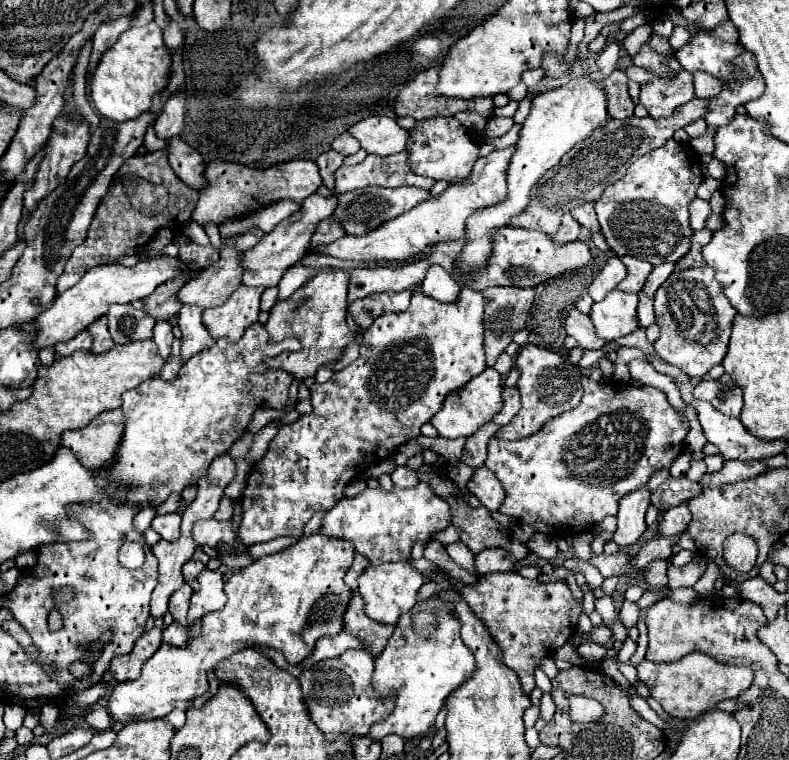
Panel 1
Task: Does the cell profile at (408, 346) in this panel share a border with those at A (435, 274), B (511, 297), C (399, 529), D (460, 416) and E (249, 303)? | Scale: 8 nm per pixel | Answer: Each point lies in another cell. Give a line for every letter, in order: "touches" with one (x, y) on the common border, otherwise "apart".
A: touches (443, 301)
B: touches (484, 328)
C: touches (335, 503)
D: touches (455, 389)
E: apart

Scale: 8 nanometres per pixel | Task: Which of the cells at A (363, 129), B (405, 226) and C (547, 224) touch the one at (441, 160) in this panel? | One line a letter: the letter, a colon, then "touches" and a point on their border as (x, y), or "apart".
A: touches (407, 140)
B: touches (467, 175)
C: apart

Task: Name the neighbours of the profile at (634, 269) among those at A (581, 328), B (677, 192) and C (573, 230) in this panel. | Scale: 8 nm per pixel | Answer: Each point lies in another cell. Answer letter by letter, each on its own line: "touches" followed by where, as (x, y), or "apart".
A: apart
B: touches (638, 258)
C: apart

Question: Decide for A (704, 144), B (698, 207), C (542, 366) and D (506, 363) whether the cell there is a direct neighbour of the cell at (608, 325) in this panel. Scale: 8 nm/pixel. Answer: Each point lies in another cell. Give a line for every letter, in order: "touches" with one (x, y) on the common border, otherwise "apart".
A: apart
B: apart
C: apart
D: apart

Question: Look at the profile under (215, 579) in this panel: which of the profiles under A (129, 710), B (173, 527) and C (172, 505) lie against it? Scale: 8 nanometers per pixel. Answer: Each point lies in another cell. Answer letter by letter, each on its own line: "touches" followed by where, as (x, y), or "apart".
A: touches (223, 605)
B: apart
C: apart

